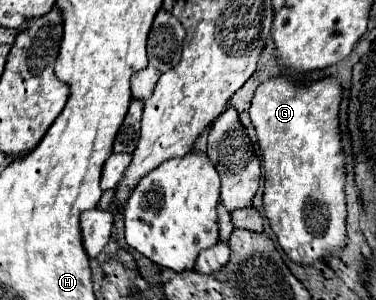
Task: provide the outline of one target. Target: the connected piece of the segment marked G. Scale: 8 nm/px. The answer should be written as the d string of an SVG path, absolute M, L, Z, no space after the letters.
M278 75L266 79L252 97L250 119L258 133L258 143L264 157L264 215L270 221L272 231L278 237L280 247L300 265L310 265L316 259L338 255L346 245L346 157L342 149L340 131L340 103L342 85L338 79L322 79L308 87L292 81L290 77Z

